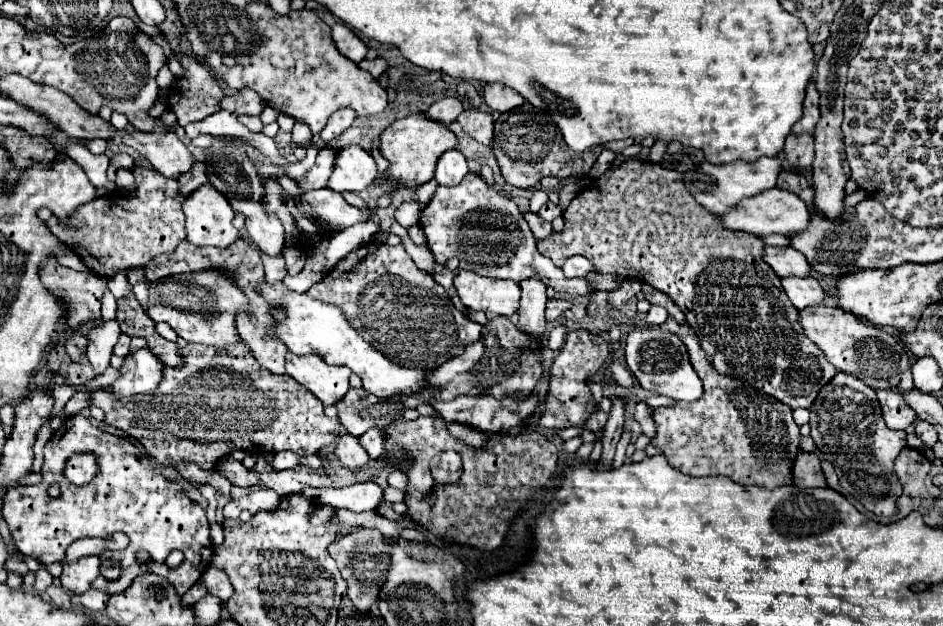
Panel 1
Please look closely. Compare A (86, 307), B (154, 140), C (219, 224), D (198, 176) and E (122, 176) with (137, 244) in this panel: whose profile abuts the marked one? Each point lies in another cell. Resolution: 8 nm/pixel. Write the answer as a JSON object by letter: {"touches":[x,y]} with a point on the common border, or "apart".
{"A":{"touches":[98,274]},"B":{"touches":[163,175]},"C":{"touches":[184,225]},"D":{"touches":[179,189]},"E":{"touches":[134,184]}}

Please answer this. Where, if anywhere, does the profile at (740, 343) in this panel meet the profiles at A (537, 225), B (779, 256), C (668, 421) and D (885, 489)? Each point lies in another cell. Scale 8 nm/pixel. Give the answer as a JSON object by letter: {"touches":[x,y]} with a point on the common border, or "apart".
{"A":{"touches":[545,238]},"B":{"touches":[769,264]},"C":{"touches":[730,376]},"D":{"touches":[821,389]}}

